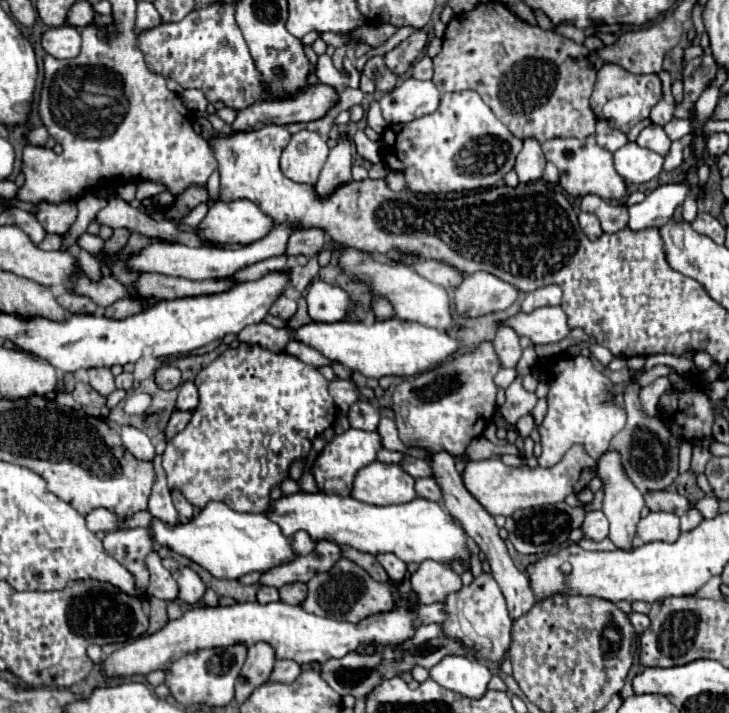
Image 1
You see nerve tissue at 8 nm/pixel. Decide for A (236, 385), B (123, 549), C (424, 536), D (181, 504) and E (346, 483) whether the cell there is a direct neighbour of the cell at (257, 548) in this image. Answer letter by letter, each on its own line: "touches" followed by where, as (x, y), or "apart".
A: touches (231, 508)
B: touches (152, 537)
C: touches (278, 525)
D: touches (188, 520)
E: apart

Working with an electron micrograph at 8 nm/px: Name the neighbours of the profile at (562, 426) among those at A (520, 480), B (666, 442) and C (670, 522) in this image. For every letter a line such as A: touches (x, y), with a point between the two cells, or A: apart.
A: touches (566, 452)
B: touches (622, 428)
C: apart

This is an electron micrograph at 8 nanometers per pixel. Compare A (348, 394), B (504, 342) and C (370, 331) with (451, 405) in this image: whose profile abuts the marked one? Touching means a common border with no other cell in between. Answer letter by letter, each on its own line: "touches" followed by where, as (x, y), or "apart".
A: apart
B: touches (496, 354)
C: touches (427, 369)

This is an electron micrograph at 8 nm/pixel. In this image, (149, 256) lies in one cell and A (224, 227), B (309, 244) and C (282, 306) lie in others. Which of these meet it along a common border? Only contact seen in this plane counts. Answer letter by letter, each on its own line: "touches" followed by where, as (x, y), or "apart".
A: touches (260, 238)
B: touches (288, 240)
C: apart

